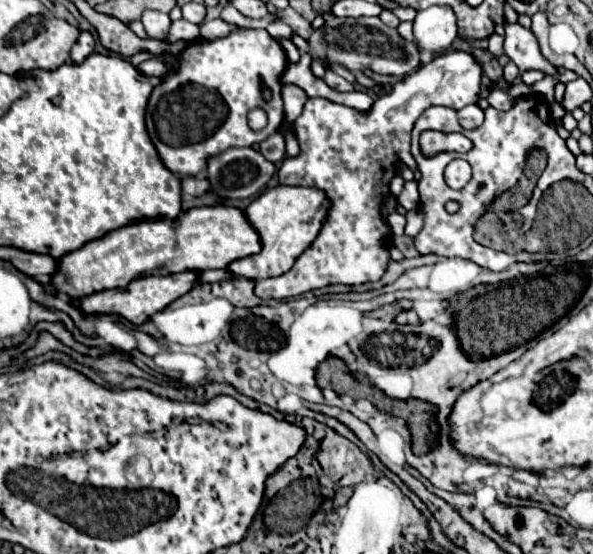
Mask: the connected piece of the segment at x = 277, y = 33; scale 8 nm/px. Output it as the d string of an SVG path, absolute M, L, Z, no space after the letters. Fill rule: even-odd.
M275 21L275 23L269 23L269 35L271 37L275 37L275 39L281 39L281 37L291 37L291 27L289 25L285 25L285 23L279 23L279 21Z

